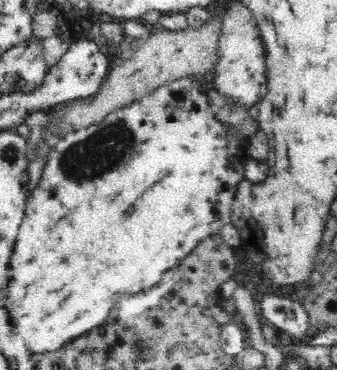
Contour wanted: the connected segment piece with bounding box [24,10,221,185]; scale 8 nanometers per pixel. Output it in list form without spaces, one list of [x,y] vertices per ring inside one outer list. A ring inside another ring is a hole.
[[[220,10],[215,13],[217,19],[214,20],[214,24],[181,31],[165,30],[141,40],[140,46],[134,50],[130,58],[113,60],[106,76],[100,82],[98,92],[94,92],[92,96],[58,102],[50,107],[50,124],[43,126],[40,132],[36,131],[30,142],[26,142],[24,161],[26,161],[26,171],[32,180],[32,185],[35,180],[39,179],[40,172],[43,172],[43,168],[57,144],[74,131],[86,130],[90,126],[102,123],[102,120],[105,120],[106,116],[115,110],[132,104],[172,80],[189,75],[201,78],[206,76],[210,70],[211,72],[215,71],[216,65],[220,61],[221,24],[218,20],[219,13]]]

